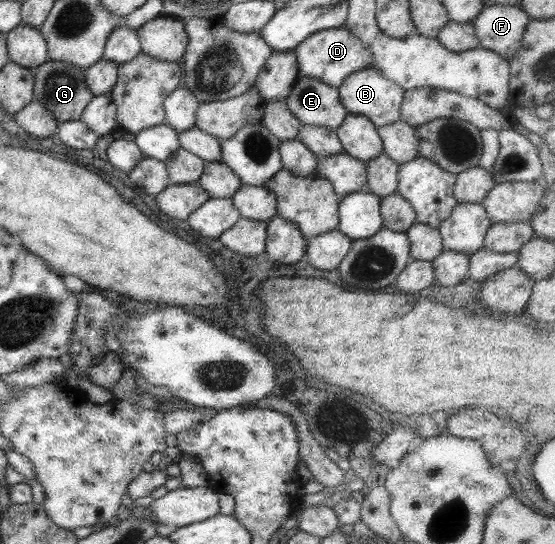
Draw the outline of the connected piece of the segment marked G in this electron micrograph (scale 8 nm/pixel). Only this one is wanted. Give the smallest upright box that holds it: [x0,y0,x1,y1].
[33,60,93,123]

